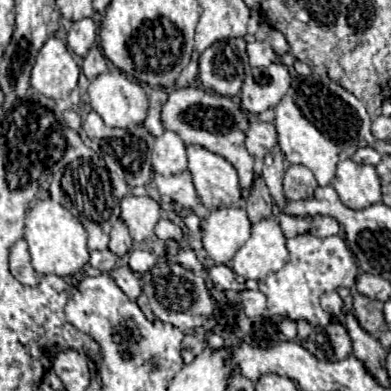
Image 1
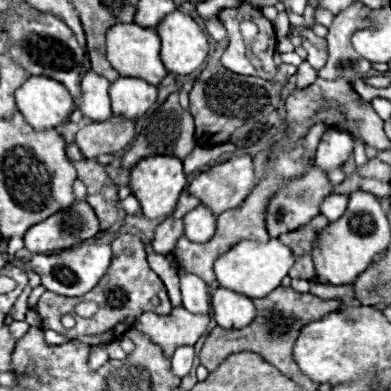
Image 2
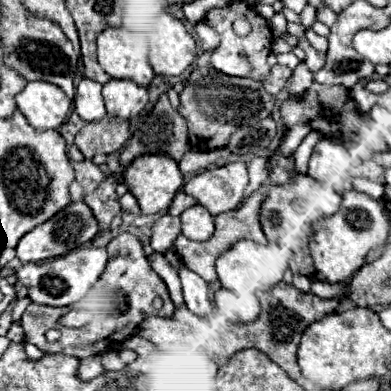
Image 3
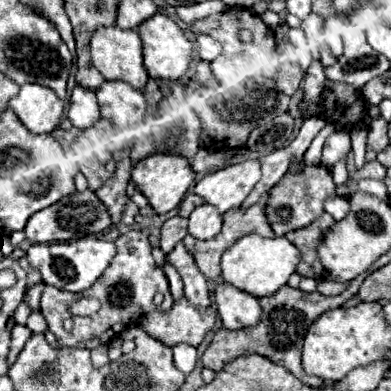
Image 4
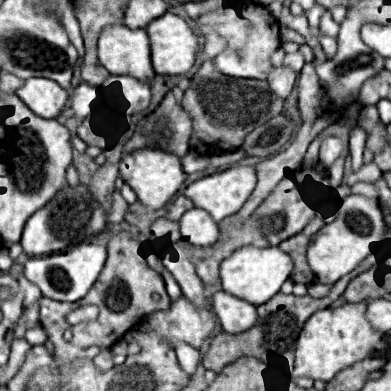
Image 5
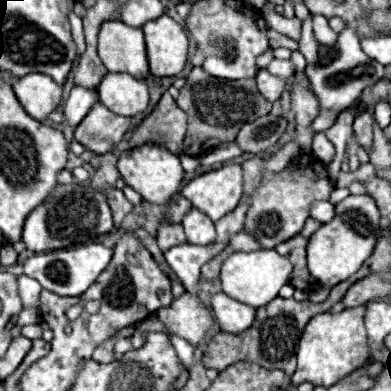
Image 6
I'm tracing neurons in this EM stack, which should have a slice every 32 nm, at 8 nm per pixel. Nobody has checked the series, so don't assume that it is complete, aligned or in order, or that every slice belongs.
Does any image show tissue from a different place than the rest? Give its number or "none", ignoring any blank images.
1

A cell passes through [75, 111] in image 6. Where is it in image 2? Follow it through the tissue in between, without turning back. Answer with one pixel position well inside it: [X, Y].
[97, 105]

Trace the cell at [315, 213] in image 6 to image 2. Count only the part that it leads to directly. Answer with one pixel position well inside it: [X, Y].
[335, 206]

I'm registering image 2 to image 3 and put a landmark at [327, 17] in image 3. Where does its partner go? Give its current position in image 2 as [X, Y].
[326, 18]

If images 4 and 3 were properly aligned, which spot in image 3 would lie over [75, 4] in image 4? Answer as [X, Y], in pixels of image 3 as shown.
[80, 3]

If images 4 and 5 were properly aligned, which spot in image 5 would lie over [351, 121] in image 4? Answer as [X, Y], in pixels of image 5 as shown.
[349, 123]

